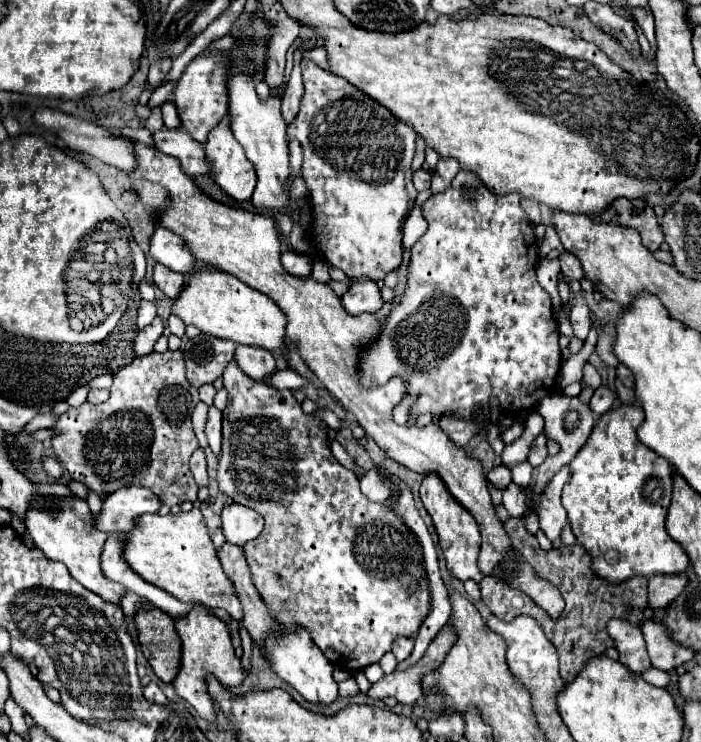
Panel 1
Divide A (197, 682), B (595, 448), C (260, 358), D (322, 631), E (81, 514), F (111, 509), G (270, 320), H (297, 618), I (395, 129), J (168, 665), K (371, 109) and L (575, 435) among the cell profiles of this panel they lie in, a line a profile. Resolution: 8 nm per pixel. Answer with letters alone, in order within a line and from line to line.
A
B
C
D H
E
F
G
I K
J
L

